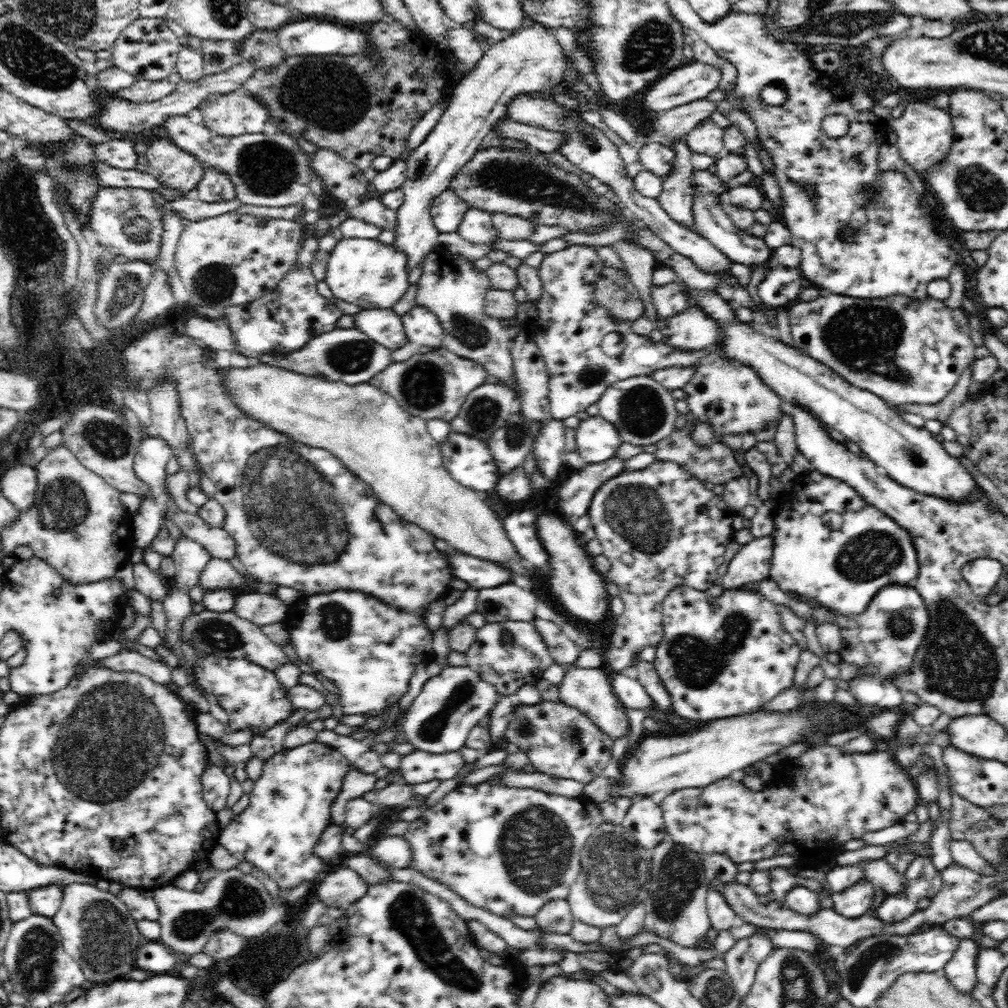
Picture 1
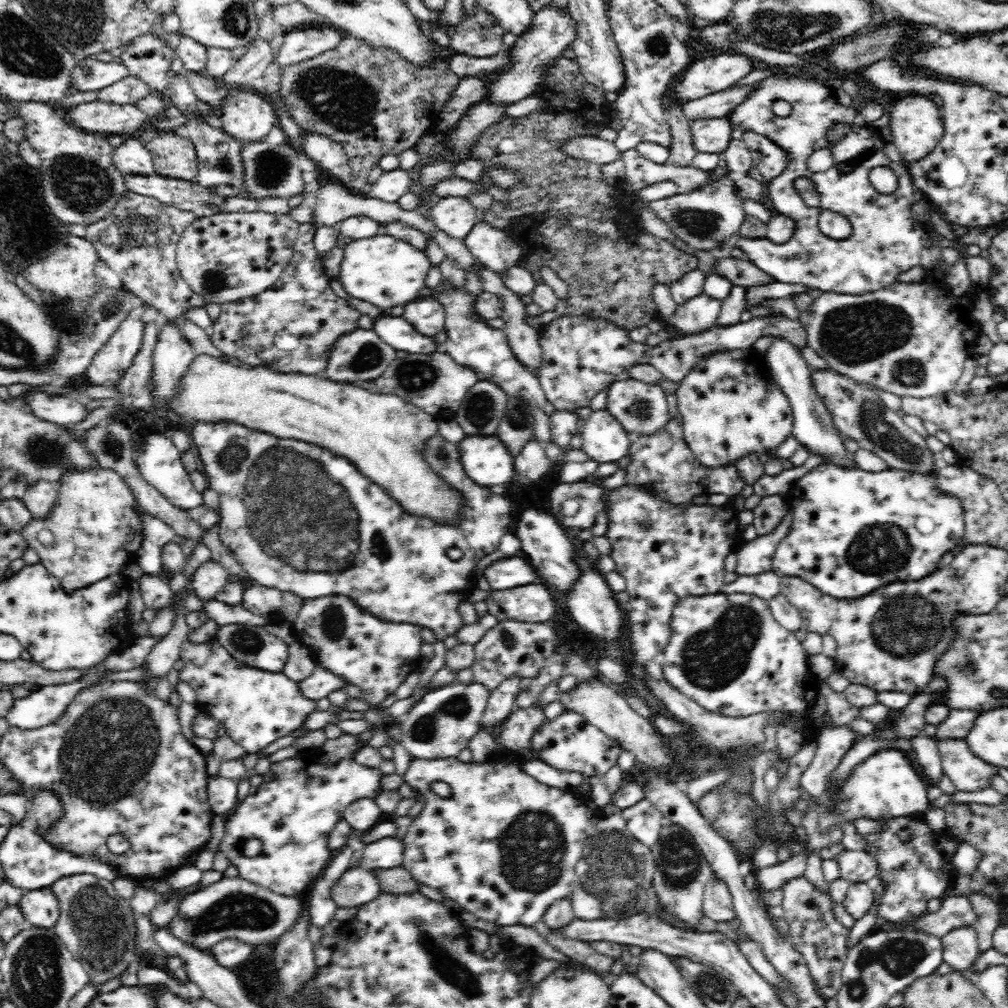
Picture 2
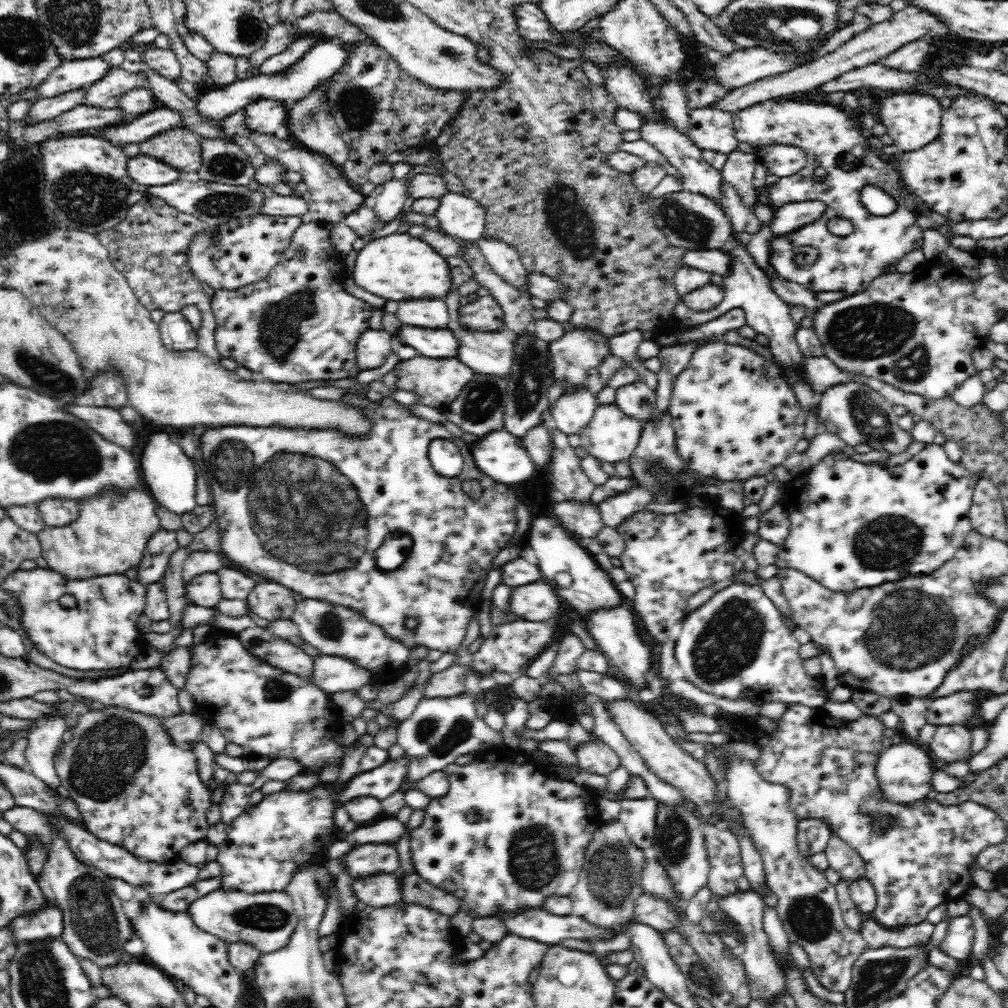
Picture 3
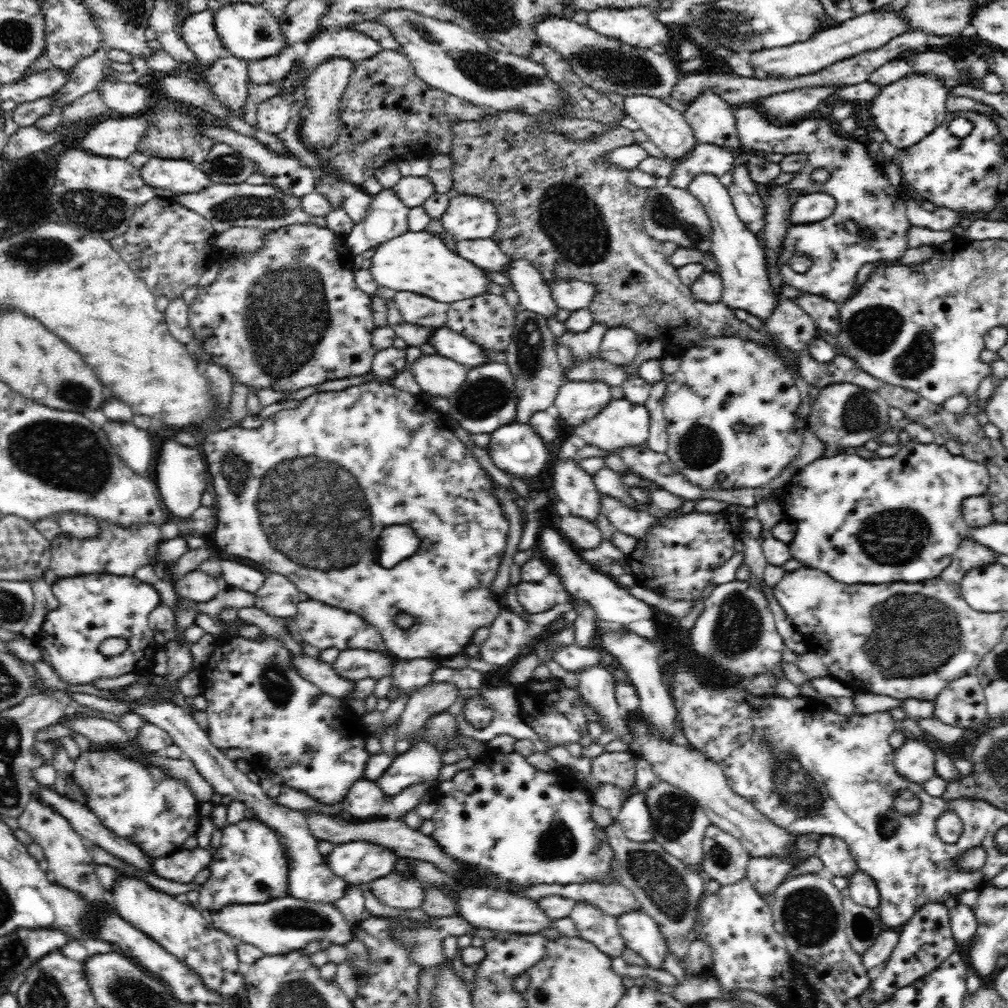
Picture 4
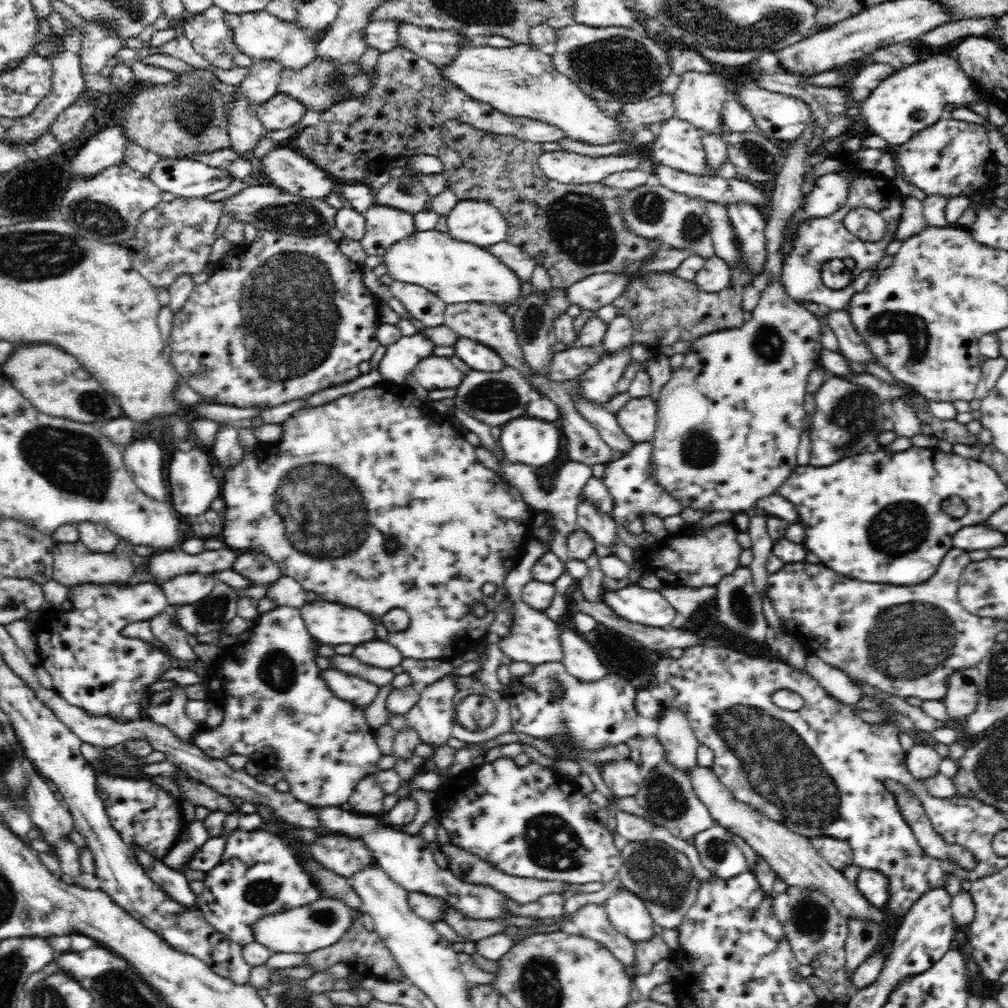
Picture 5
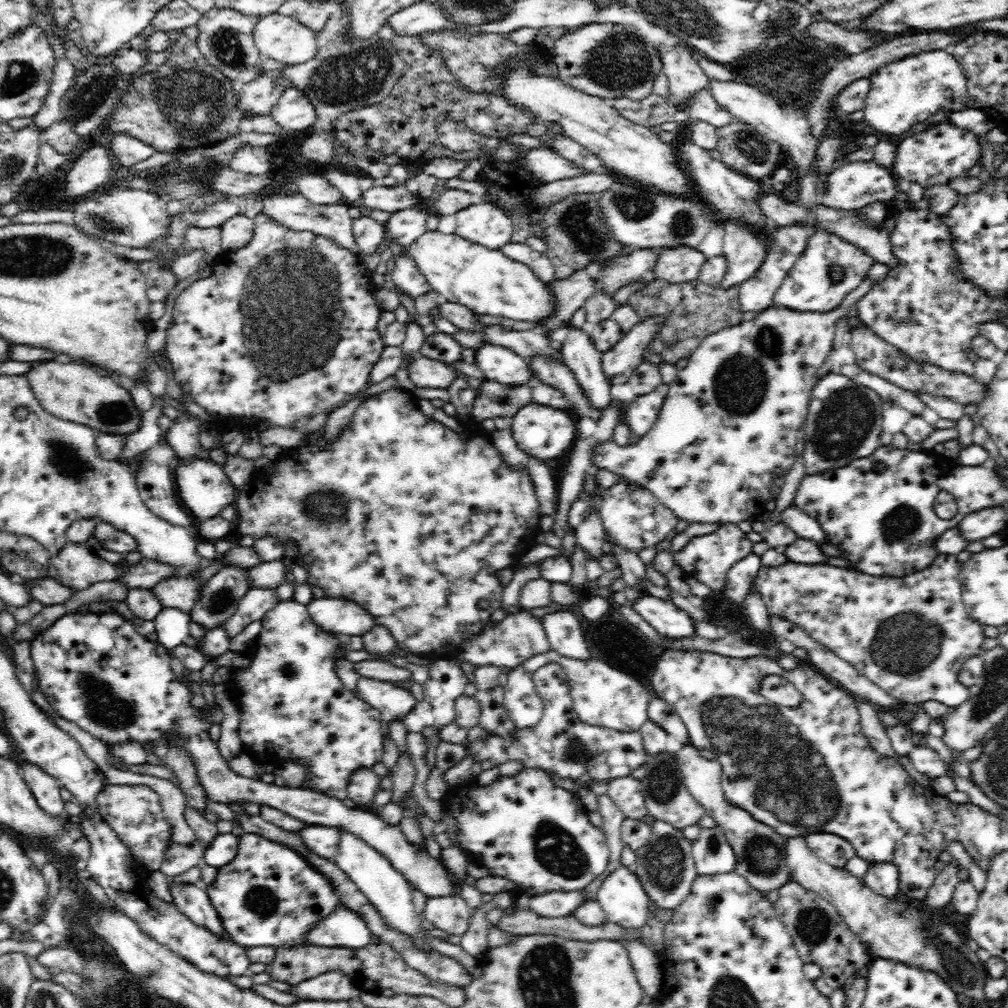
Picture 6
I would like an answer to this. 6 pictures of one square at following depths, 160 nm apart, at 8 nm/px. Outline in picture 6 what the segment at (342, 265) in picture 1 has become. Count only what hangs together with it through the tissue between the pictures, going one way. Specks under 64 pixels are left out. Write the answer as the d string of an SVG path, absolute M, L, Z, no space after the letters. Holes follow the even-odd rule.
M427 231L403 248L443 301L454 301L477 312L510 321L538 322L554 310L554 297L546 283L522 264L502 254L499 249L482 247L454 234Z

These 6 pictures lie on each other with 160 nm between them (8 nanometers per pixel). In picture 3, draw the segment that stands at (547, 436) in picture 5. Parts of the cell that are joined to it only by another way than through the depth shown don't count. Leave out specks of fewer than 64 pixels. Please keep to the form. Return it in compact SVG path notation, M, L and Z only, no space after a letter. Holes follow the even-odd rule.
M506 429L495 430L470 443L470 455L479 472L496 483L516 484L531 478L535 472L521 439Z

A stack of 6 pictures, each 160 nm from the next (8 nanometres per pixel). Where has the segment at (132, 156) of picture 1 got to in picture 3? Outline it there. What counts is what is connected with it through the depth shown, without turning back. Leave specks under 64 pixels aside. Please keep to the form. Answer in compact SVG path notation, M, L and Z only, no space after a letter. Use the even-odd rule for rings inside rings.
M147 154L128 156L128 176L143 186L162 186L180 178L180 171L156 160Z

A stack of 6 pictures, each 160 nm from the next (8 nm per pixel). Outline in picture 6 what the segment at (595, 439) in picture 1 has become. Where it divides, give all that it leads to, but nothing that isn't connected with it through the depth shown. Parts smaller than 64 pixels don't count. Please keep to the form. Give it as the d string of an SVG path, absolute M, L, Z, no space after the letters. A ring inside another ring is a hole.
M660 383L652 392L637 396L627 406L625 421L630 432L644 436L654 426L666 394L668 394L668 385Z

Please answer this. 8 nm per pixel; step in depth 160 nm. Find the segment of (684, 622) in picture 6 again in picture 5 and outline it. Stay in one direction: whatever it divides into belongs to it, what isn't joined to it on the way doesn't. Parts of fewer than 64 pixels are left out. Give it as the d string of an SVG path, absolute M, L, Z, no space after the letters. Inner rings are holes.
M636 584L612 591L603 589L601 600L626 620L656 627L672 625L677 612L654 589L644 589Z

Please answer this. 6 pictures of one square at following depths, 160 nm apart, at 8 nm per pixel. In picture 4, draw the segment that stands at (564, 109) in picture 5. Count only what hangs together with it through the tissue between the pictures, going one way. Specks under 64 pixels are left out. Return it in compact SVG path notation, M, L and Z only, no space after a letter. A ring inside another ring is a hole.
M409 8L382 10L374 18L374 21L378 21L386 29L390 29L388 33L392 33L392 37L398 41L396 50L410 61L416 76L422 79L422 82L426 83L428 87L437 88L439 91L450 93L459 99L471 102L486 112L523 110L528 114L538 114L542 110L554 112L554 110L562 108L562 97L560 97L562 91L560 91L558 84L548 77L548 71L541 64L514 53L495 52L482 37L457 24L430 18Z

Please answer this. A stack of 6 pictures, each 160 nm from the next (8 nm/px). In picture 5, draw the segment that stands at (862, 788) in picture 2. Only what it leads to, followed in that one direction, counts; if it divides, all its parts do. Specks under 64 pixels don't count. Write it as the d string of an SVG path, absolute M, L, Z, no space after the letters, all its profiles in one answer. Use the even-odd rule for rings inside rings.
M916 744L906 752L905 764L914 778L923 781L939 773L942 760L932 745Z

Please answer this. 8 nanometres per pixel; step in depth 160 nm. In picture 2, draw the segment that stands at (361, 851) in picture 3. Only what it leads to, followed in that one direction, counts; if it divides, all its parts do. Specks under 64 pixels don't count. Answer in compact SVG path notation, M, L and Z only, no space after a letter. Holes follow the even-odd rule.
M381 838L363 848L361 865L366 869L391 869L403 866L404 845L400 838Z

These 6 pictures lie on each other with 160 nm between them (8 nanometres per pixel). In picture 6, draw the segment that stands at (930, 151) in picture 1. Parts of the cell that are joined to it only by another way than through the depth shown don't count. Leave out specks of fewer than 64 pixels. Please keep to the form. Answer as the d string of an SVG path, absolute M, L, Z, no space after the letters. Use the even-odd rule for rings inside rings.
M942 51L923 52L888 63L875 70L863 108L863 122L882 134L902 136L914 126L929 120L938 110L956 112L977 108L977 100L969 97L967 78L955 56Z

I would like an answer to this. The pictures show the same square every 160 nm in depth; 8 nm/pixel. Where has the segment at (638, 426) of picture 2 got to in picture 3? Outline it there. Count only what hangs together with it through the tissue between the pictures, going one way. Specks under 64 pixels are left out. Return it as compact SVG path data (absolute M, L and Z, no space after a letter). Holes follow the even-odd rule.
M640 380L617 388L613 403L624 415L640 421L644 426L646 421L654 419L658 395L656 390Z

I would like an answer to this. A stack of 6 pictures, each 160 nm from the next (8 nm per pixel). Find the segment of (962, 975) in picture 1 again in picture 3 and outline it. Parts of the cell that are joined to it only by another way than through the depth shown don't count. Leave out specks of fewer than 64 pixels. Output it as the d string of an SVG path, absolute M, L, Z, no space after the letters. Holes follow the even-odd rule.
M970 915L951 918L939 949L958 962L965 961L972 954L974 934L974 923L972 923Z

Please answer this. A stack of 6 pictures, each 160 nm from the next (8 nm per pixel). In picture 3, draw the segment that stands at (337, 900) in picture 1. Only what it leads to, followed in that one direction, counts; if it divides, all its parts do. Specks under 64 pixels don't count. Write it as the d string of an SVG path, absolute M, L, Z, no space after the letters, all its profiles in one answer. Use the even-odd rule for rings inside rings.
M395 873L358 876L350 885L358 901L373 907L390 906L402 899L400 879Z

